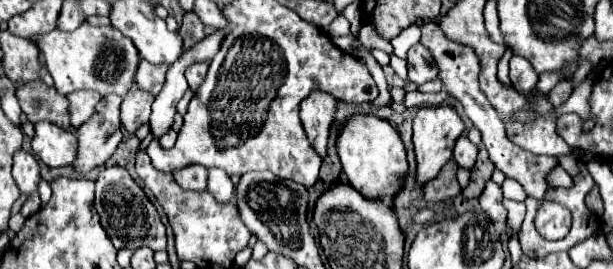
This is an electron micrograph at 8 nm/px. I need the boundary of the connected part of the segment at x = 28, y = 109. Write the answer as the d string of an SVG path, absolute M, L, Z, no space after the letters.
M42 79L28 85L18 85L16 99L28 121L50 121L62 129L70 129L66 97L54 87L46 87Z

